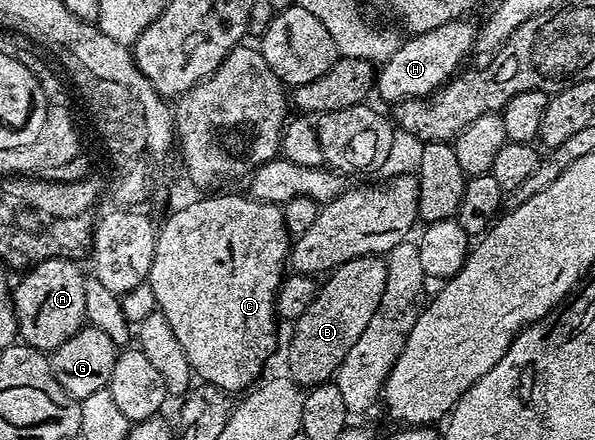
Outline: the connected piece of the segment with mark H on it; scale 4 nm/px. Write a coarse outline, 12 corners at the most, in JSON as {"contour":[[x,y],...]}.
{"contour":[[450,20],[408,35],[377,74],[377,96],[425,98],[456,75],[477,28]]}

